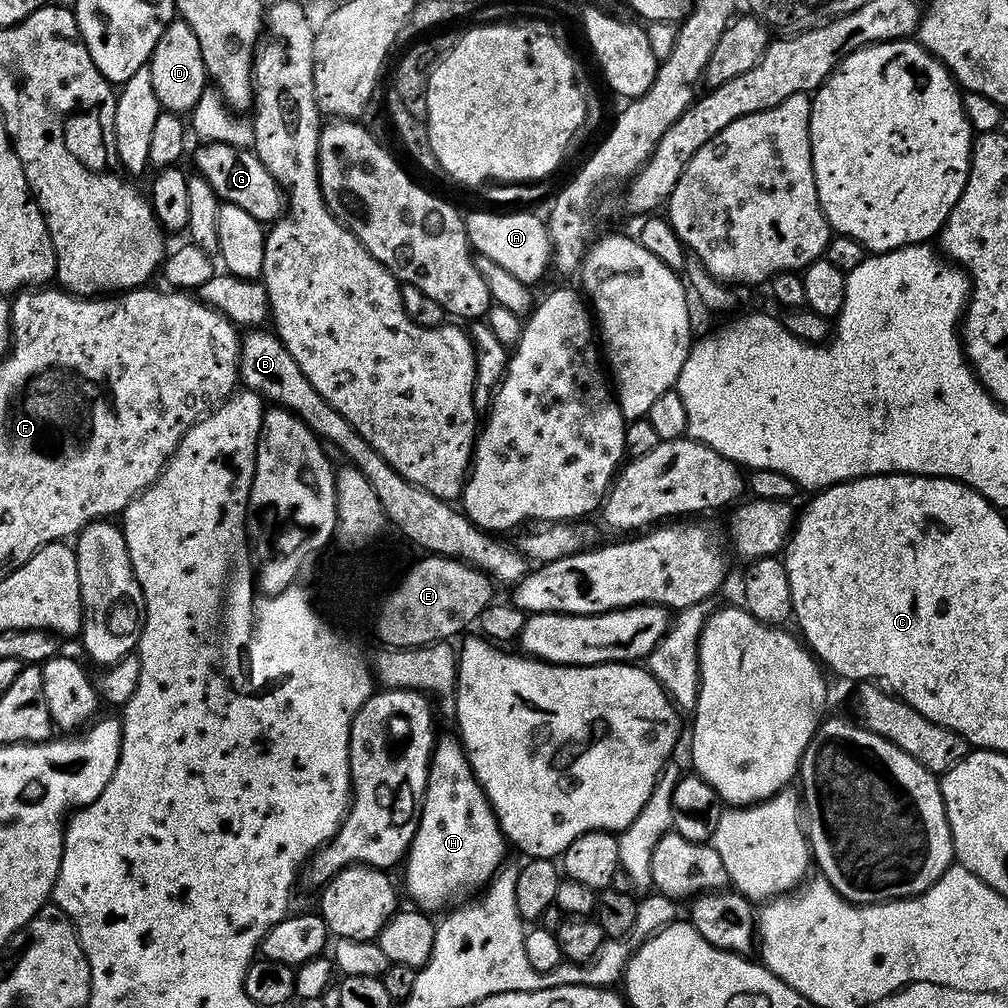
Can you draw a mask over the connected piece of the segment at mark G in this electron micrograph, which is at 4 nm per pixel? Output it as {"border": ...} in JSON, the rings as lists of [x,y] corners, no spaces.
{"border":[[[201,143],[196,152],[195,171],[204,176],[217,197],[223,203],[237,204],[250,214],[250,218],[261,222],[275,222],[286,208],[286,192],[276,179],[266,170],[266,166],[256,157],[255,151],[236,148],[234,145]]]}

